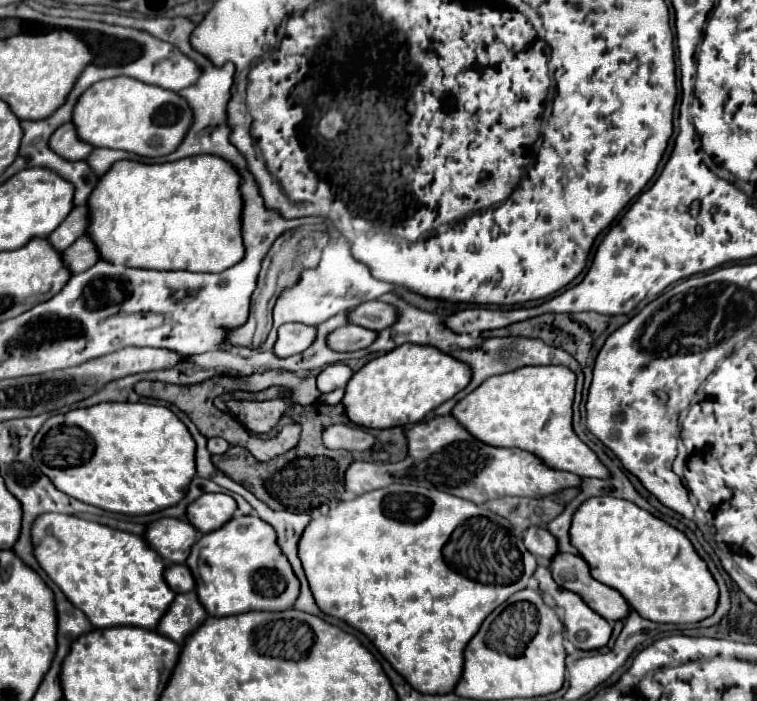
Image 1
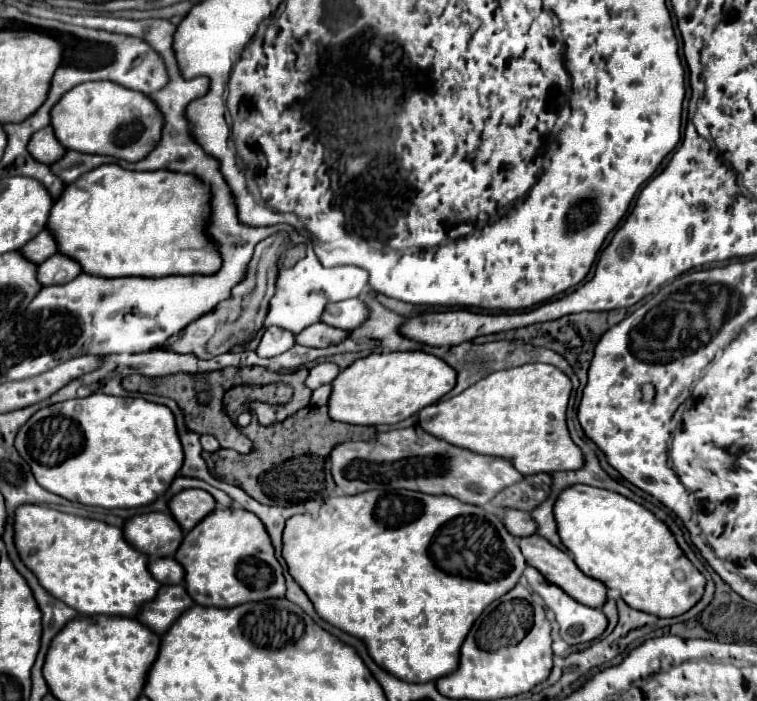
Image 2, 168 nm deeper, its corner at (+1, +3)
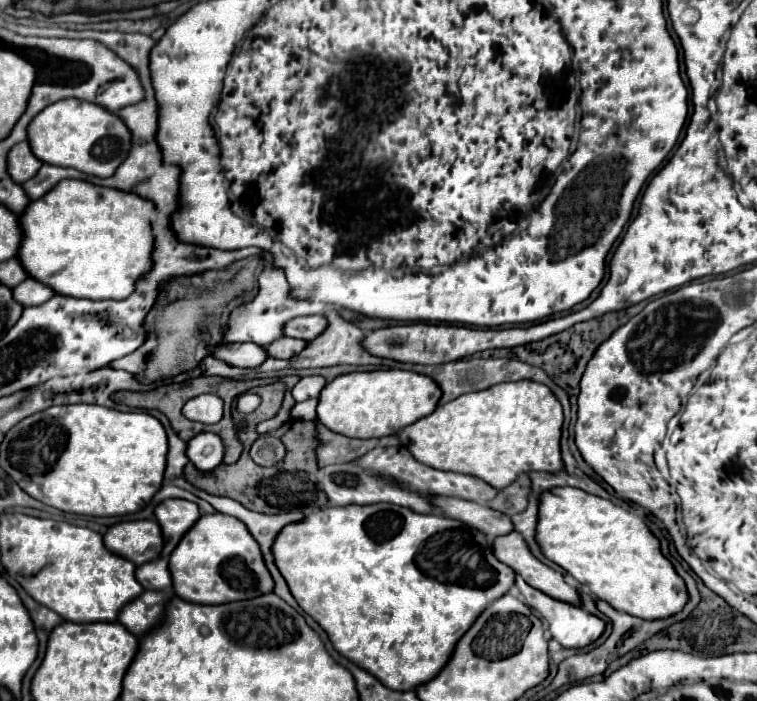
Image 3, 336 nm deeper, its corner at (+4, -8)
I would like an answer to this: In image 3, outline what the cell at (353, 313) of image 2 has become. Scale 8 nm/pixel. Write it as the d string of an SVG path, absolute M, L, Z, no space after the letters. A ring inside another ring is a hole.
M303 316L297 320L291 320L285 326L285 336L291 338L301 338L301 340L313 340L317 336L321 336L327 328L327 318L325 316Z

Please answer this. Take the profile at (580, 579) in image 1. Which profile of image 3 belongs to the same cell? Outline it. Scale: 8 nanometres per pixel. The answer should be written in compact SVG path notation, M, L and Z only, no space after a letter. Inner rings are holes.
M511 532L511 534L497 538L493 544L493 550L495 550L495 556L501 562L509 564L515 570L515 574L523 576L529 586L533 586L561 602L569 602L575 606L581 604L577 590L565 582L561 572L557 572L557 570L549 568L547 564L543 564L541 560L537 560L531 554L527 542L523 540L523 536L519 532Z

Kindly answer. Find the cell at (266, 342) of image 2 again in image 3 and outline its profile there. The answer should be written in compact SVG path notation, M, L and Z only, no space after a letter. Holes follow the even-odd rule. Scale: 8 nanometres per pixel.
M245 342L245 344L219 344L213 348L213 356L225 360L231 366L257 368L269 358L269 352L265 346Z

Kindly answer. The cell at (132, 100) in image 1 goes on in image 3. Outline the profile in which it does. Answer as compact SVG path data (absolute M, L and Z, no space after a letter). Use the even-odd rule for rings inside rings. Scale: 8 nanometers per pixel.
M67 98L47 106L35 116L33 124L29 124L29 144L33 154L45 164L67 166L85 174L107 178L113 176L129 156L133 134L127 124L107 108L87 100Z

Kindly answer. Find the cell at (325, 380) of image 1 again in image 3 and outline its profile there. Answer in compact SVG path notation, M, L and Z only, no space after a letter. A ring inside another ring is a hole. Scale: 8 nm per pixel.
M305 376L299 380L299 384L293 388L293 398L297 402L309 400L309 398L319 398L321 390L325 388L327 380L323 376Z

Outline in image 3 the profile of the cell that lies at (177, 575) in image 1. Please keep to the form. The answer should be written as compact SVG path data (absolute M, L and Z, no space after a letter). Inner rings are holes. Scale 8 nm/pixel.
M165 558L153 560L153 562L149 562L149 564L139 566L139 568L135 570L135 576L137 576L139 584L141 584L145 590L165 590L165 588L171 588L171 584L173 584Z

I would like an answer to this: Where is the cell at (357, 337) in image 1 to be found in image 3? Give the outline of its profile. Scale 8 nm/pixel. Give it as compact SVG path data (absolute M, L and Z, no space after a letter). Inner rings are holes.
M283 336L281 340L277 340L277 344L269 344L269 352L273 358L293 358L299 352L303 352L303 348L307 346L305 340L297 340L297 338L287 338Z

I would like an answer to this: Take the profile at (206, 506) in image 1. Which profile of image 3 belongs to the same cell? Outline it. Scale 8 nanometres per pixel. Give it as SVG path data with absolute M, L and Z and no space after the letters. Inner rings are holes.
M165 500L155 508L155 518L161 524L165 536L165 552L161 556L169 558L169 554L175 550L185 532L201 518L201 512L195 502Z

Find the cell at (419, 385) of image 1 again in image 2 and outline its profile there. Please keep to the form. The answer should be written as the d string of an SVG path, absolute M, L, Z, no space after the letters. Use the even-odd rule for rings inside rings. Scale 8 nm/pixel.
M424 351L408 353L372 353L356 359L338 373L328 399L328 413L334 421L350 425L396 425L416 415L426 405L436 403L456 383L456 371Z

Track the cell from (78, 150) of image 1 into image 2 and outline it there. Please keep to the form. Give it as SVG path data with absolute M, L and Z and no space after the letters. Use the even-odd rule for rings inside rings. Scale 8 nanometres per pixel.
M46 127L32 135L32 141L28 141L28 151L32 153L32 157L36 157L36 161L52 165L64 155L66 149L56 141L52 127Z

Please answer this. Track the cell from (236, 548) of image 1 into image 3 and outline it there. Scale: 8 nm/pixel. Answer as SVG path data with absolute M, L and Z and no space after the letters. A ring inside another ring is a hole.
M221 512L201 516L169 558L173 590L179 598L193 604L227 604L237 600L253 600L273 592L273 578L265 568L259 544L249 530L231 516Z

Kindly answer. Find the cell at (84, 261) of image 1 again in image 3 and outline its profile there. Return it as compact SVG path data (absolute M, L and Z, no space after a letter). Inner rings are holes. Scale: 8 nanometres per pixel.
M29 278L25 280L25 284L19 284L17 288L13 288L13 296L17 296L17 300L21 300L23 306L37 306L37 304L43 304L45 300L51 300L55 292L47 284L35 278Z

